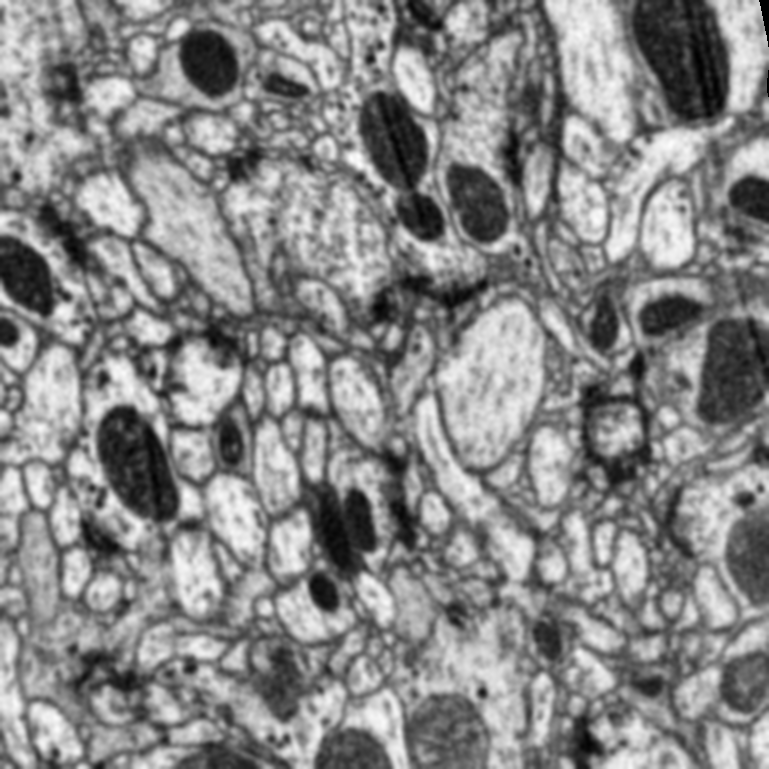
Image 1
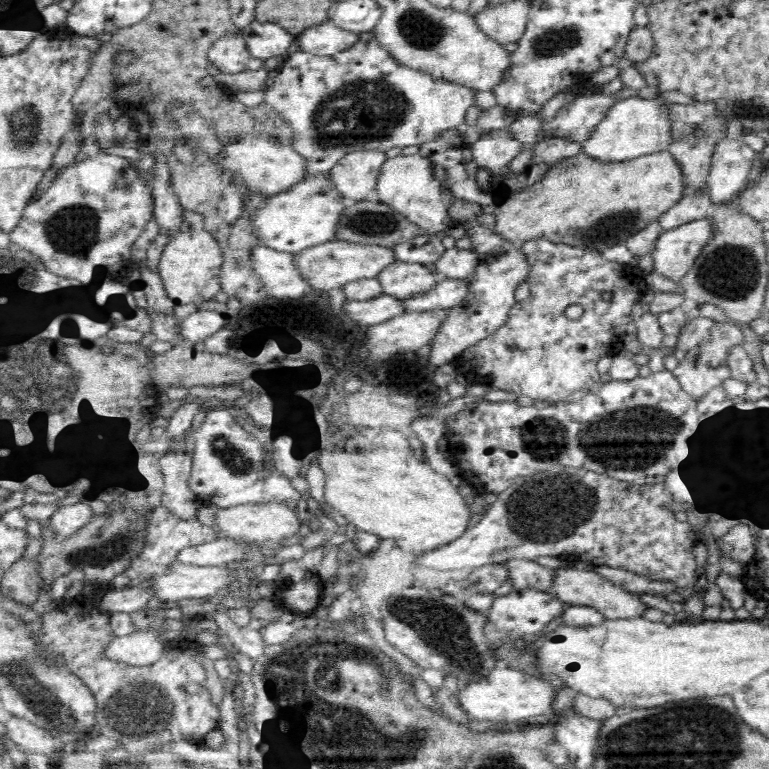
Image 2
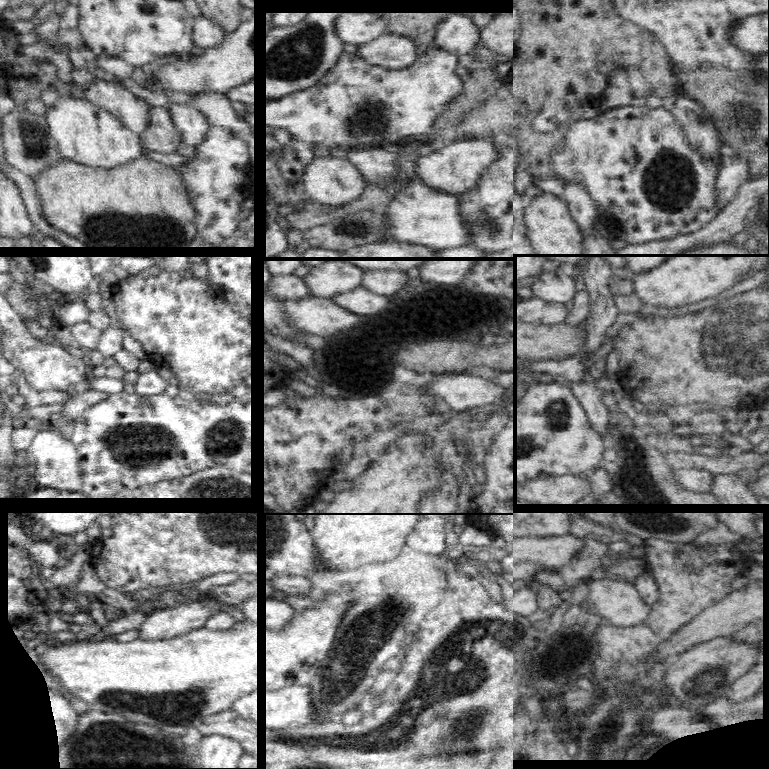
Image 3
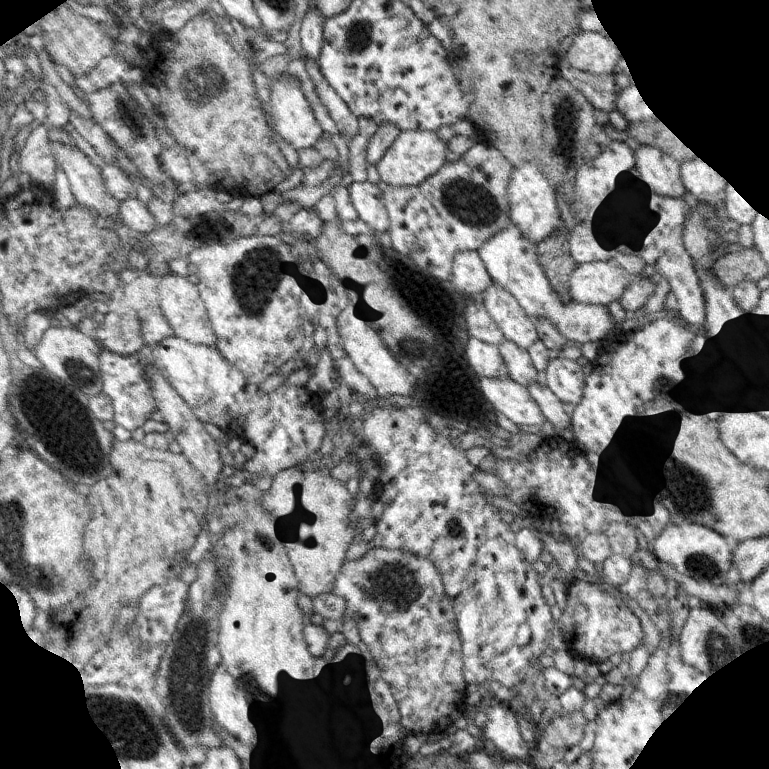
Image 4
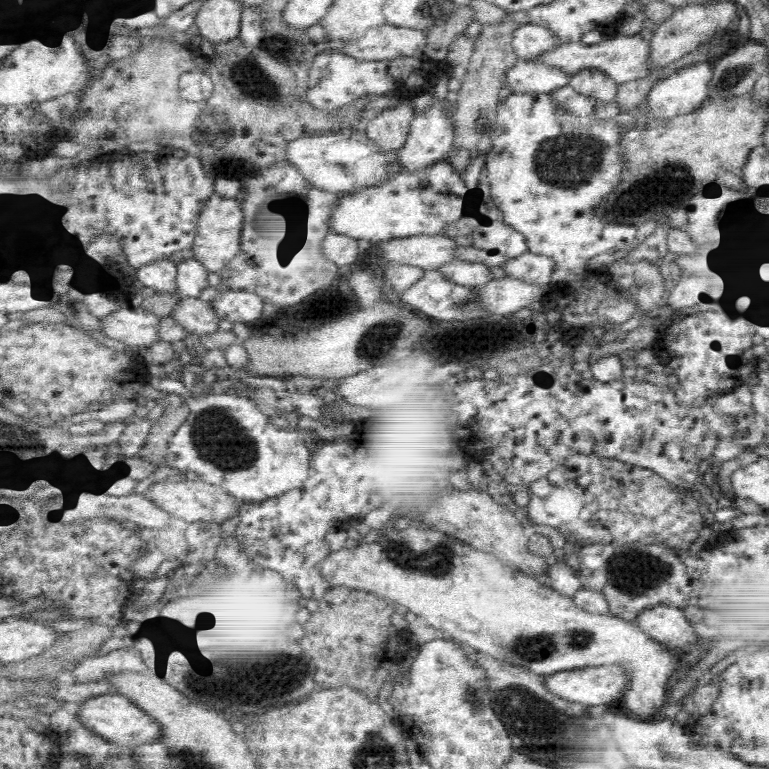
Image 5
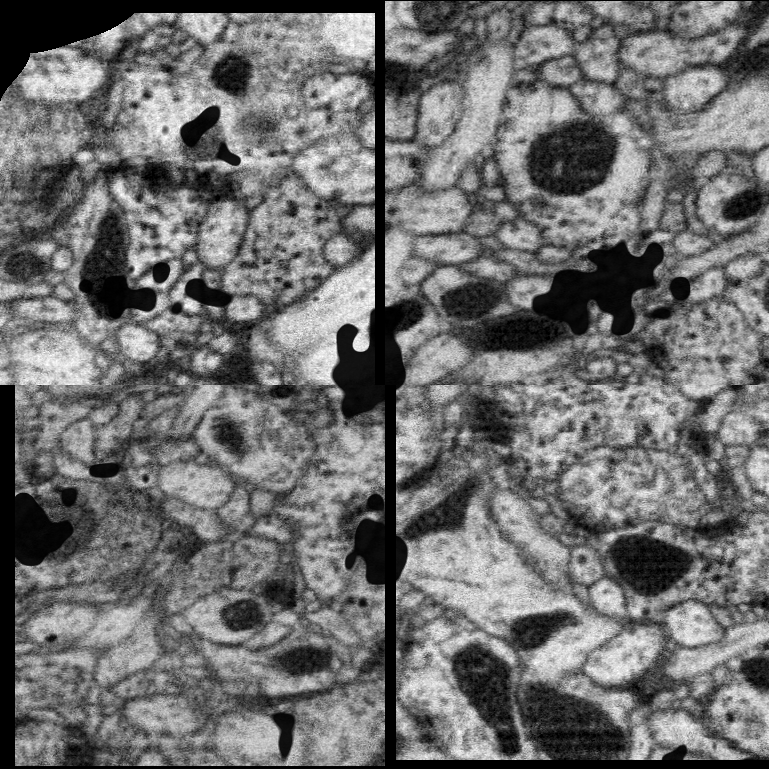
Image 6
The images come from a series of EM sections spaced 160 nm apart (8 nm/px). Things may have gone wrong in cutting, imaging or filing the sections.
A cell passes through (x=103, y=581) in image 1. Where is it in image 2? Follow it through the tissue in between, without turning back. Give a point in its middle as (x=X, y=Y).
(x=230, y=54)

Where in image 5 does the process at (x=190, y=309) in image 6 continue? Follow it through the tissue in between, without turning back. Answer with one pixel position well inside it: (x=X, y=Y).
(x=192, y=276)

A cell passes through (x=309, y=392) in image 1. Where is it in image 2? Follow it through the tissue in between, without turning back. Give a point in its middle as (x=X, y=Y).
(x=449, y=292)

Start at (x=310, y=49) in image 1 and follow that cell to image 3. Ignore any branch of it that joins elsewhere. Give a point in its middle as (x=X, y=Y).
(x=56, y=459)

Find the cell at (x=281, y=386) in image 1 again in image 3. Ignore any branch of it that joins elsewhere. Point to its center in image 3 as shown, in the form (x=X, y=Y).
(x=331, y=277)

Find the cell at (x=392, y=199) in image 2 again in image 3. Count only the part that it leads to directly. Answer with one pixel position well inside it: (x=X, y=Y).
(x=334, y=181)

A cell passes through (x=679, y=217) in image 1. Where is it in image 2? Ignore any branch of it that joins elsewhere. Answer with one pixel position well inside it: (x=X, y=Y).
(x=511, y=694)

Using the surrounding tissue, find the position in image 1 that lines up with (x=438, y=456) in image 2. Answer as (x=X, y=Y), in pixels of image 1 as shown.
(x=457, y=322)

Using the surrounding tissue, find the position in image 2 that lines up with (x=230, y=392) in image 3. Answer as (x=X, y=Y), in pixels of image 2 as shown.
(x=534, y=391)

